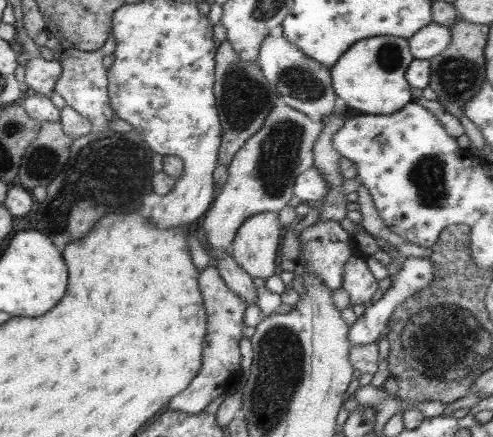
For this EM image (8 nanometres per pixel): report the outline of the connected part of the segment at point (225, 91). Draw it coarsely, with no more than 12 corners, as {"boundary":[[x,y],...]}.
{"boundary":[[230,39],[215,54],[222,125],[228,166],[279,103],[256,59]]}

